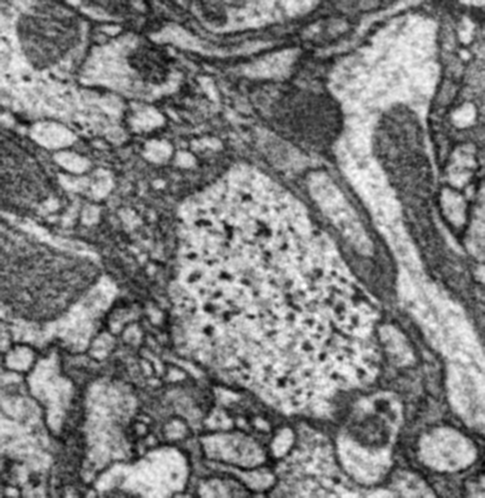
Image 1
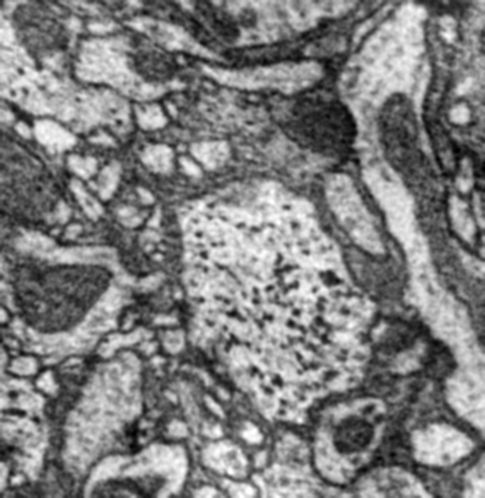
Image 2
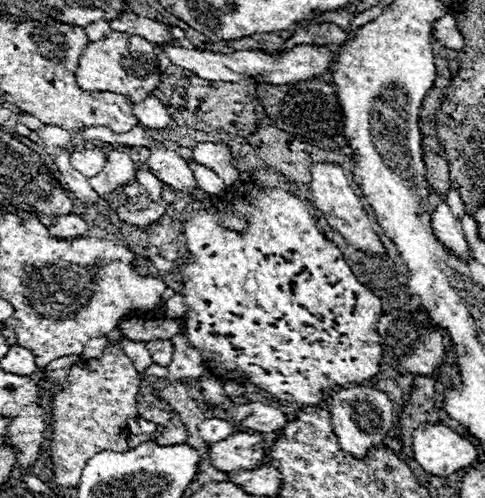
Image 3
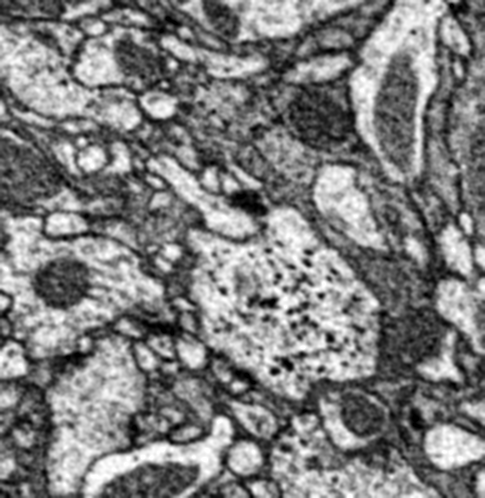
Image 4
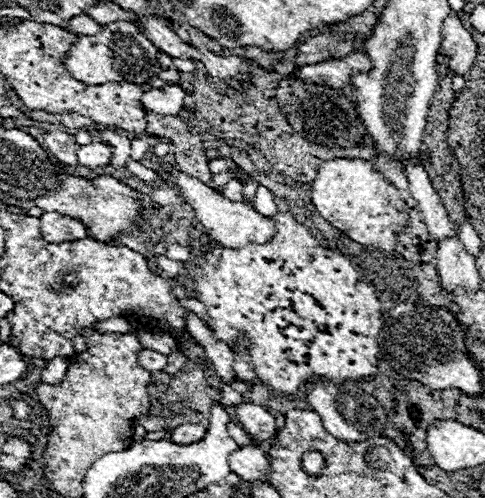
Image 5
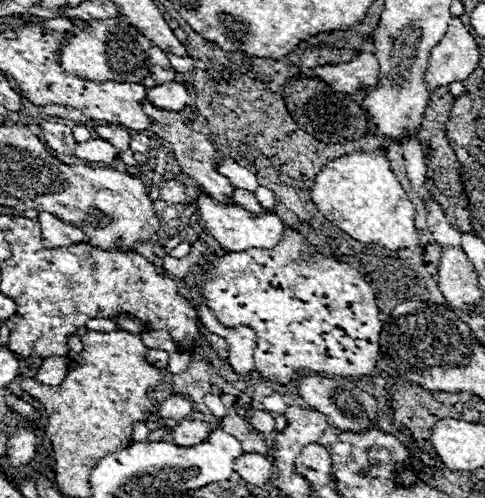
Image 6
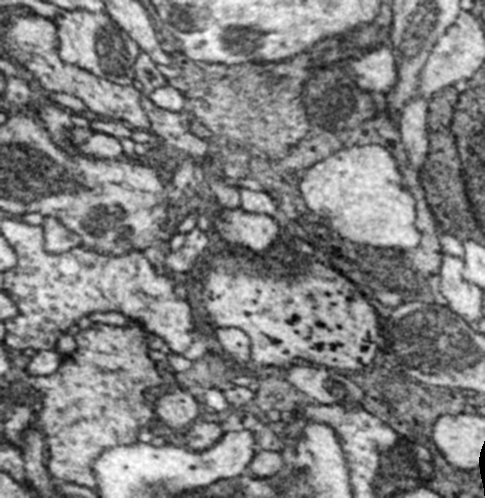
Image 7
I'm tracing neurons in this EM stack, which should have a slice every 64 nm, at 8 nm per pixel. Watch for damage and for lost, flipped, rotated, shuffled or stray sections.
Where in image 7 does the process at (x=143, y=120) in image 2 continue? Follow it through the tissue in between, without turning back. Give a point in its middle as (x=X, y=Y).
(x=170, y=98)

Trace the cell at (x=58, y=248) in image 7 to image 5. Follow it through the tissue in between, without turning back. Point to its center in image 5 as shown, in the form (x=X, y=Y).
(x=55, y=227)

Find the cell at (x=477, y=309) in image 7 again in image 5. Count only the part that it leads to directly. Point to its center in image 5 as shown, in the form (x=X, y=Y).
(x=457, y=268)

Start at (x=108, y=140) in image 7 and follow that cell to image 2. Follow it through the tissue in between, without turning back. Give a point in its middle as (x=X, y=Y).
(x=85, y=167)

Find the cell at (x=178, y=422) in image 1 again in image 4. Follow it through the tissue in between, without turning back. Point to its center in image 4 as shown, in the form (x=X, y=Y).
(x=188, y=432)

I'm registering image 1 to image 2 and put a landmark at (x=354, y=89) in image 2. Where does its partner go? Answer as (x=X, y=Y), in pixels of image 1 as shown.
(x=355, y=84)

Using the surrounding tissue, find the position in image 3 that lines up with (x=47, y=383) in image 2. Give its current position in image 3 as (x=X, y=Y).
(x=45, y=380)

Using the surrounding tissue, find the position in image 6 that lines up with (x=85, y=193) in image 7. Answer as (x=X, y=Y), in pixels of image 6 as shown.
(x=80, y=194)

